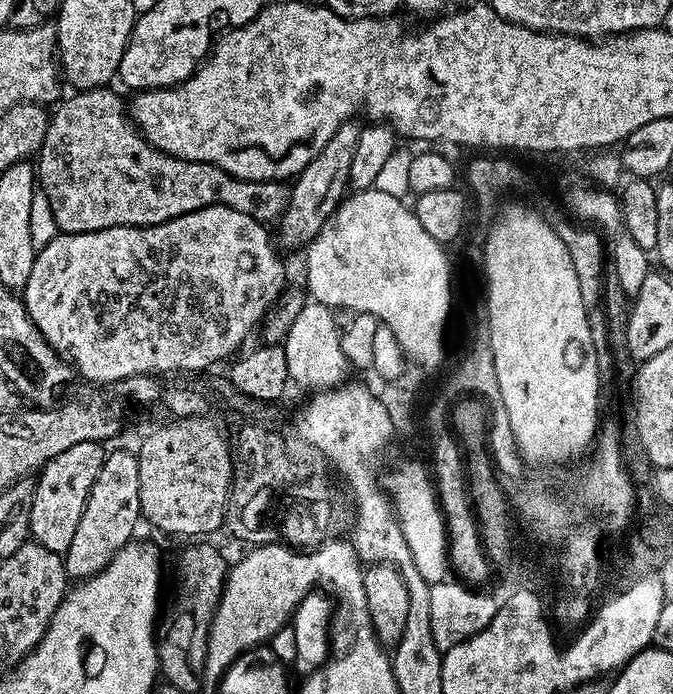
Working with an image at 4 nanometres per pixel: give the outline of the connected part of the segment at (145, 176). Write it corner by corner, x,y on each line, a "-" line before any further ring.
111,87
103,88
85,88
83,90
73,91
73,96
65,95
51,109
46,126
46,138
42,142
38,153
38,188
43,192
44,197
50,202
50,210
54,210
54,222
61,233
71,234
73,232
97,232
107,228
138,228
146,224
161,224
170,218
178,218
182,214
190,214
194,210
202,210
206,206
215,204
225,204
228,208
238,210
242,214
250,214
250,218
261,222
279,221
280,215
286,210
288,205
289,185
284,182
274,180
243,180
237,176
232,176
226,170
222,170
213,164
203,164
193,160
179,160
176,156
167,156
166,153
160,152
149,140
145,140
140,135
135,124
132,123
129,113
126,111
125,97
120,97
118,93
111,92

